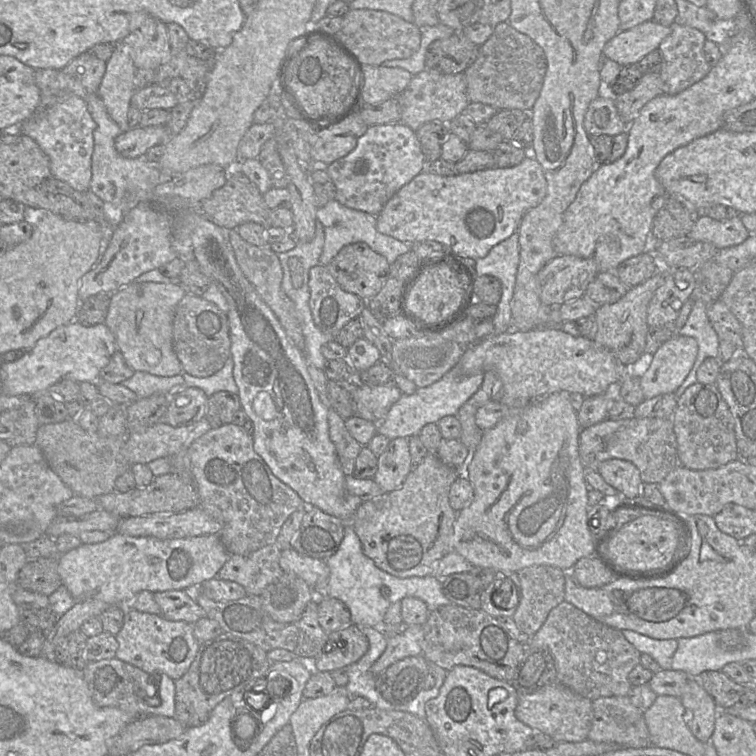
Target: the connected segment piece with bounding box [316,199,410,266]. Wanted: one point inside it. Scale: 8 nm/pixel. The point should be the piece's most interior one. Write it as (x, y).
(342, 225)

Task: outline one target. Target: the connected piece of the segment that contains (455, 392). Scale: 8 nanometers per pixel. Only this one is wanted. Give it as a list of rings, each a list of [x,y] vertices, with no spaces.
[[[454,366],[433,385],[418,388],[415,393],[410,395],[402,394],[390,408],[385,418],[378,423],[377,433],[386,436],[390,440],[419,435],[426,424],[438,423],[445,416],[456,415],[462,405],[478,391],[483,380],[484,373],[464,375],[459,366]]]

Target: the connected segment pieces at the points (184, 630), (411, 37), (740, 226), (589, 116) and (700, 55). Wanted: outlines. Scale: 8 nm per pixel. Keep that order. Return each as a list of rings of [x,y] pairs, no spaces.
[[[124,607],[124,623],[115,638],[118,649],[115,657],[129,663],[151,676],[166,674],[173,680],[179,679],[189,669],[199,649],[199,642],[193,633],[193,624],[171,621],[161,614],[140,612]]]
[[[349,9],[343,17],[343,26],[337,36],[364,65],[380,66],[384,61],[410,58],[420,46],[421,29],[393,14]]]
[[[739,215],[726,221],[699,216],[687,236],[696,241],[711,243],[720,250],[743,243],[750,233]]]
[[[605,92],[589,104],[583,126],[589,136],[614,137],[624,131],[628,132],[628,126],[618,113],[614,97]]]
[[[677,22],[671,25],[671,33],[660,43],[658,48],[662,57],[659,74],[664,82],[664,94],[676,95],[697,83],[709,73],[711,67],[703,52],[705,41],[704,34],[695,28]]]

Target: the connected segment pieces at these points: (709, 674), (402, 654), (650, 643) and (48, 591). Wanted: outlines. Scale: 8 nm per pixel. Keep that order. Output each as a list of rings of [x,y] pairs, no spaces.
[[[704,671],[698,677],[706,692],[714,699],[717,707],[726,710],[740,702],[744,685],[734,682],[723,671]]]
[[[423,625],[407,626],[401,633],[389,637],[385,651],[371,666],[372,674],[377,677],[403,658],[422,655],[423,640]]]
[[[632,630],[621,632],[641,654],[650,655],[664,670],[672,669],[673,655],[678,647],[677,639],[654,639]]]
[[[57,558],[29,559],[18,574],[19,588],[50,596],[62,585]]]

